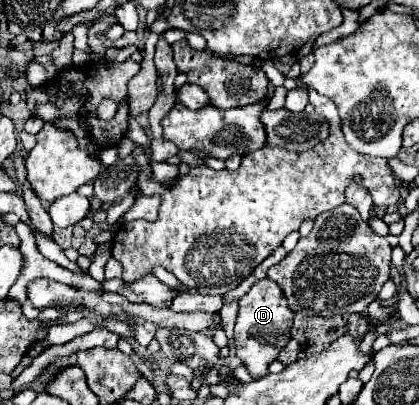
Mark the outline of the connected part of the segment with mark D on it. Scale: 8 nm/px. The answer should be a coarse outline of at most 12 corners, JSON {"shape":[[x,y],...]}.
{"shape":[[272,279],[240,301],[234,353],[252,379],[292,339],[294,313]]}

